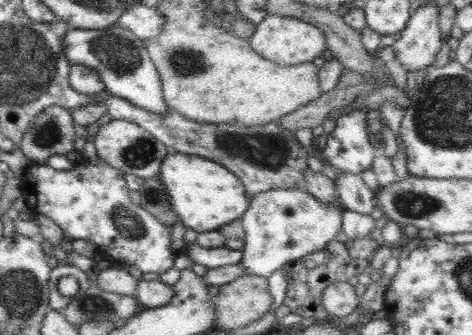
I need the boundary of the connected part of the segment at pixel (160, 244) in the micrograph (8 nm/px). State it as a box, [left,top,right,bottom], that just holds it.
[22,161,176,273]

